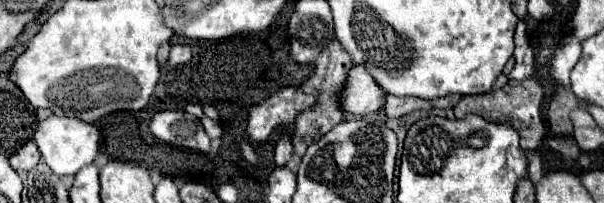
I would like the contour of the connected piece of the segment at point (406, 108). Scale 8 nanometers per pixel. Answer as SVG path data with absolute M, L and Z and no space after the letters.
M388 96L384 110L390 118L400 118L400 116L406 116L414 110L432 110L432 104L430 104L430 100L414 98L414 96L402 96L402 98Z

